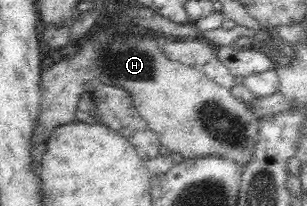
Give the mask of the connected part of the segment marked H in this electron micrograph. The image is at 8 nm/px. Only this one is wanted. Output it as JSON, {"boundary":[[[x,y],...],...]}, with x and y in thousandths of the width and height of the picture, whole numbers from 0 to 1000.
{"boundary":[[[336,87],[329,107],[336,112],[306,117],[300,146],[280,175],[267,175],[267,194],[248,214],[254,243],[235,272],[215,272],[134,350],[127,558],[104,660],[104,704],[150,689],[173,621],[244,583],[254,485],[277,442],[267,427],[277,403],[345,403],[404,422],[423,451],[430,500],[469,597],[508,646],[528,709],[557,738],[580,738],[596,767],[717,757],[730,777],[772,786],[788,820],[808,806],[844,689],[847,597],[844,578],[801,524],[798,495],[762,471],[736,422],[684,388],[655,325],[612,320],[544,282],[518,228],[554,194],[541,170],[476,146],[466,160],[443,141],[407,146],[397,126],[375,126],[375,107],[355,117],[349,87]]]}

